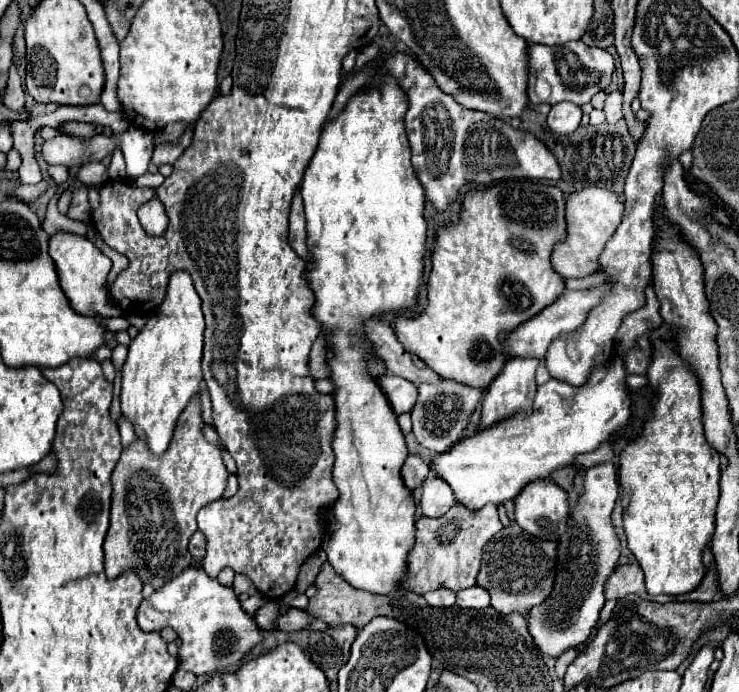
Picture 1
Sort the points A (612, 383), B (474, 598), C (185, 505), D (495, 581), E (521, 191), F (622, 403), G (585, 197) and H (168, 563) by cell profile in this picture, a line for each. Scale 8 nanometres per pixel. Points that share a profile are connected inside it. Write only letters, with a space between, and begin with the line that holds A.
A F
B
C H
D
E
G

